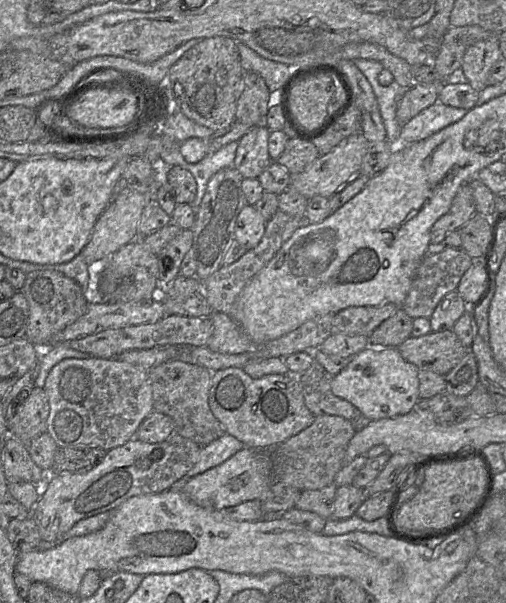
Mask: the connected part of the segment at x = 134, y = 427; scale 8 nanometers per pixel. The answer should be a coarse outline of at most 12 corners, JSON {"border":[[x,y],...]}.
{"border":[[69,358],[43,387],[59,448],[109,451],[154,411],[148,370]]}

